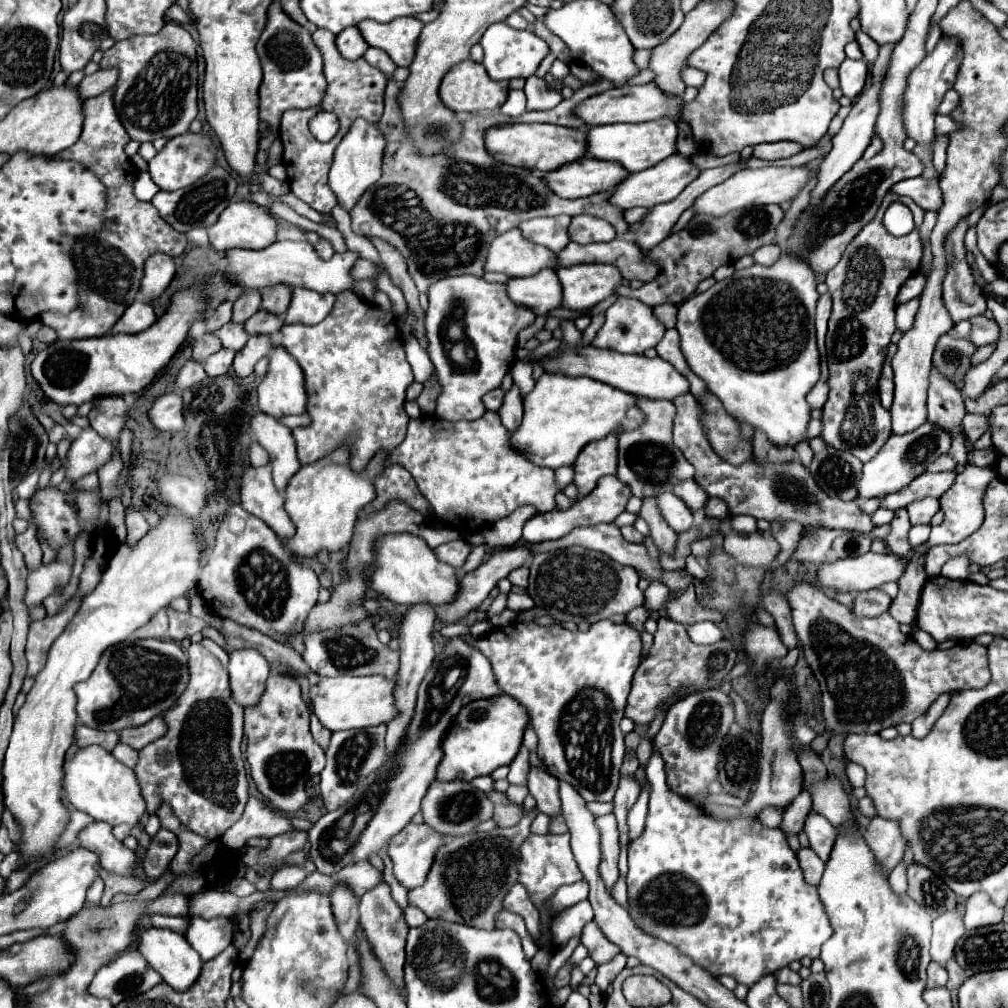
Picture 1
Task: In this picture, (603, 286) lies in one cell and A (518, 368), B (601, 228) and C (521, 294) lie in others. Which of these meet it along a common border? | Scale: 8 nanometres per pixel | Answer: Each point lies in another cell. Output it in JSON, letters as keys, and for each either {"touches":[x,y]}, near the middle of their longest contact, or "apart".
{"A":"apart","B":"apart","C":{"touches":[560,285]}}

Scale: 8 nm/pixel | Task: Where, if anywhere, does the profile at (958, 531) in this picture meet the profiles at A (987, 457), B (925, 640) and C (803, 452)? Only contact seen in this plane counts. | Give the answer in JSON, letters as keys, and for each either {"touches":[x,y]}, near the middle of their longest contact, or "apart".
{"A":{"touches":[981,465]},"B":"apart","C":"apart"}

